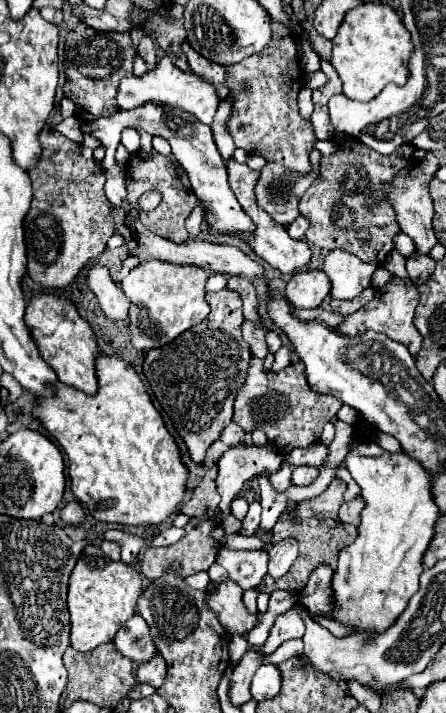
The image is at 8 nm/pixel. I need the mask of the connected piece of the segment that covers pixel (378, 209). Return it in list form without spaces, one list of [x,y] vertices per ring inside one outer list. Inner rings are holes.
[[[332,138],[332,140],[338,146],[336,154],[320,156],[320,176],[304,192],[298,206],[300,214],[310,220],[310,228],[306,230],[306,240],[322,250],[342,248],[364,262],[382,264],[382,260],[394,250],[394,238],[400,232],[400,228],[390,204],[378,204],[372,210],[366,210],[364,200],[378,184],[390,182],[396,176],[398,168],[402,170],[406,166],[414,146],[402,144],[390,156],[382,156],[380,152],[366,148],[366,144],[354,138],[342,138],[342,140]],[[360,228],[366,228],[370,232],[368,242],[360,242],[356,238],[356,232]]]

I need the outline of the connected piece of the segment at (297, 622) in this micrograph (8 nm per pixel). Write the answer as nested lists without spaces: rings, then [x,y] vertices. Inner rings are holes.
[[[290,608],[286,614],[276,618],[268,640],[264,642],[264,646],[260,646],[260,650],[264,656],[270,656],[272,652],[276,652],[276,648],[282,642],[286,642],[290,638],[302,638],[302,636],[304,636],[304,622],[298,616],[298,610]]]

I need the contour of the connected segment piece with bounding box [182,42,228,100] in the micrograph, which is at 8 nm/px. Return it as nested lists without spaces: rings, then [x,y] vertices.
[[[182,42],[182,50],[186,54],[186,60],[188,60],[188,66],[190,70],[196,74],[196,76],[202,76],[202,80],[210,80],[210,84],[214,84],[214,90],[218,92],[220,100],[226,98],[226,82],[224,82],[224,68],[220,64],[214,64],[206,58],[202,58],[196,50],[190,48],[188,42]]]

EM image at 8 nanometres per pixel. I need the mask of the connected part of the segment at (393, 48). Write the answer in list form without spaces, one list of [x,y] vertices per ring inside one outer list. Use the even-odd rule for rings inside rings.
[[[366,2],[346,12],[338,34],[332,38],[330,64],[342,80],[342,92],[358,102],[370,102],[390,82],[404,86],[408,80],[408,58],[414,52],[410,32],[386,2]]]

